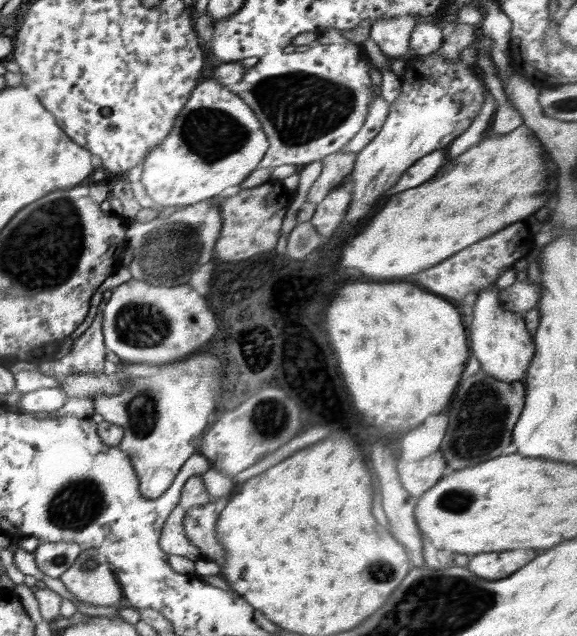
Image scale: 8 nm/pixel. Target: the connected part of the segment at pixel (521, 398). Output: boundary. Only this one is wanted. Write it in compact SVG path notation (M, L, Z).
M482 369L472 375L472 379L460 381L454 391L452 405L448 409L450 425L441 441L442 447L439 447L447 465L444 476L500 457L502 451L512 445L512 430L524 409L525 397L526 388L522 381L504 383L490 377L490 374Z

